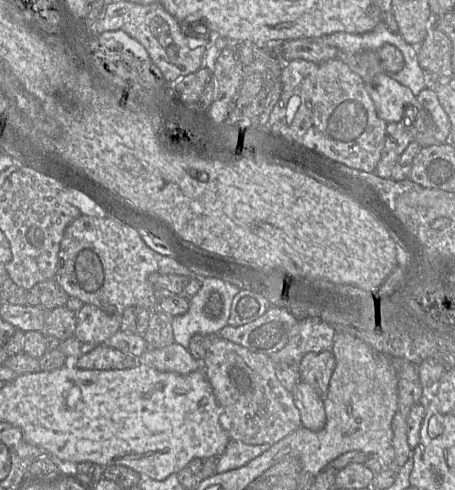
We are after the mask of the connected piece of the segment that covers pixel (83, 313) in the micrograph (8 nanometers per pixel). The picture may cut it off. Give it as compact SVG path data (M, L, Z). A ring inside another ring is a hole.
M83 304L76 316L74 337L86 345L102 345L120 330L121 316L109 315L94 305Z

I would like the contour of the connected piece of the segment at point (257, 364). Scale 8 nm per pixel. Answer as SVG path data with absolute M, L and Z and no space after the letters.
M218 333L204 336L204 338L206 356L203 369L220 406L219 422L231 440L250 445L273 445L302 426L300 411L294 403L292 392L286 390L277 379L274 363L269 355L252 352L220 337Z

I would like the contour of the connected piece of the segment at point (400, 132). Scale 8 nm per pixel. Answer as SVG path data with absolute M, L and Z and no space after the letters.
M403 119L387 123L385 144L375 174L384 179L390 178L400 156L415 138L416 128L414 125L407 126Z

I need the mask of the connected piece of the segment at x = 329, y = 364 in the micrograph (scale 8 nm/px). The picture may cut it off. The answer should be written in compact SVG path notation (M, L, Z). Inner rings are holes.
M332 350L308 352L303 356L299 364L301 380L311 385L324 399L335 366L336 360Z

